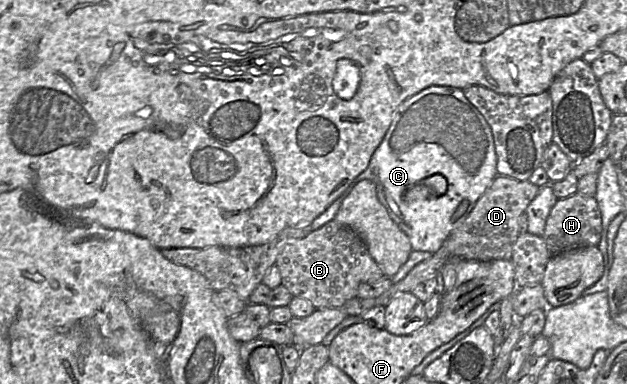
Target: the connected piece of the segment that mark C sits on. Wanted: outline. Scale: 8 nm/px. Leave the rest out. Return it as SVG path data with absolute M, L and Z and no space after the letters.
M429 86L407 98L397 107L368 167L310 225L314 231L332 221L352 187L359 181L369 179L375 183L378 199L389 216L409 237L412 249L434 254L452 230L466 219L497 175L497 156L492 130L483 115L464 96L462 89Z

